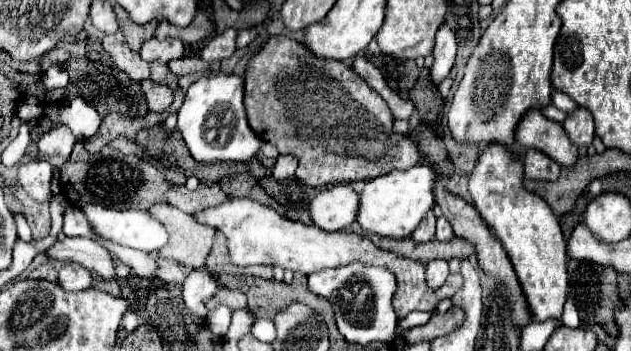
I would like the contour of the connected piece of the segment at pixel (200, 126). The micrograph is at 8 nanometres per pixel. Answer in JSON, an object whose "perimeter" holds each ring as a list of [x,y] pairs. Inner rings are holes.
{"perimeter":[[[223,73],[211,74],[209,77],[197,79],[185,93],[183,105],[177,111],[177,129],[191,151],[191,155],[197,161],[205,163],[215,163],[215,161],[249,161],[251,157],[257,155],[261,147],[261,139],[251,131],[247,119],[245,119],[245,109],[243,109],[243,77],[237,75],[225,75]]]}

